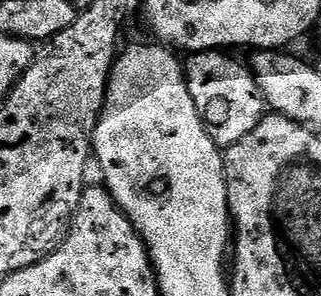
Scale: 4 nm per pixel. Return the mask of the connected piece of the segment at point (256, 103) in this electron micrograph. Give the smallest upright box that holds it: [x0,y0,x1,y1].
[183,50,266,148]

